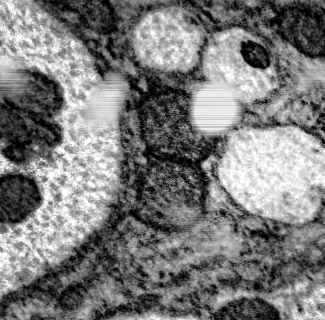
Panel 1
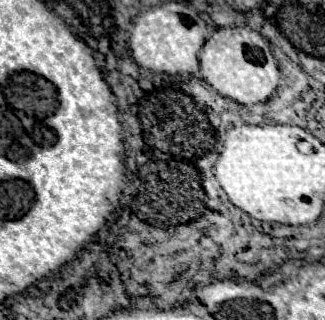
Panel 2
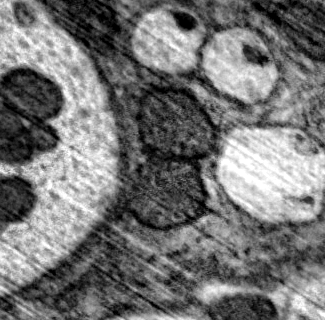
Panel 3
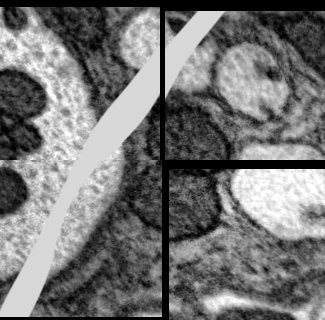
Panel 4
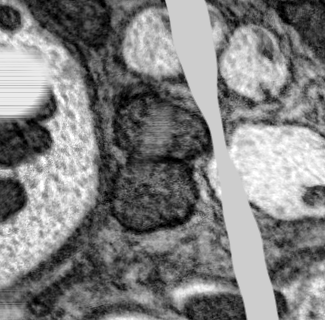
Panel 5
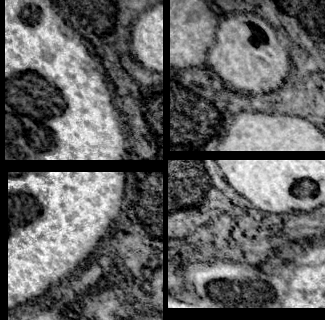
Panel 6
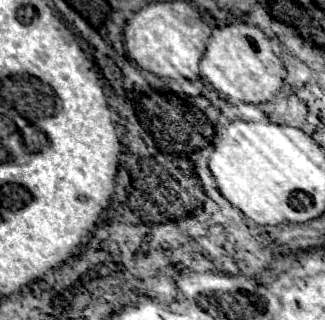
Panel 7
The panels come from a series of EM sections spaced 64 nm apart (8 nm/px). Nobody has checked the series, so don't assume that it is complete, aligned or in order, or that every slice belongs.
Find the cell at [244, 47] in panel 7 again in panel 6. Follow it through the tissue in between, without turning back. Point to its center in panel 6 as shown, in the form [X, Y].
[247, 55]

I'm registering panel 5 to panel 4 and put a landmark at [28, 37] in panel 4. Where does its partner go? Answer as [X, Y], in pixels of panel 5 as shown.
[23, 37]

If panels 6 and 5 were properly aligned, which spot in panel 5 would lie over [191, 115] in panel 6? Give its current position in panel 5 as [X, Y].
[168, 128]

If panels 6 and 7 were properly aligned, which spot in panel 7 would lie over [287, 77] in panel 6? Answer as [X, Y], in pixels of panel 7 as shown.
[280, 87]

